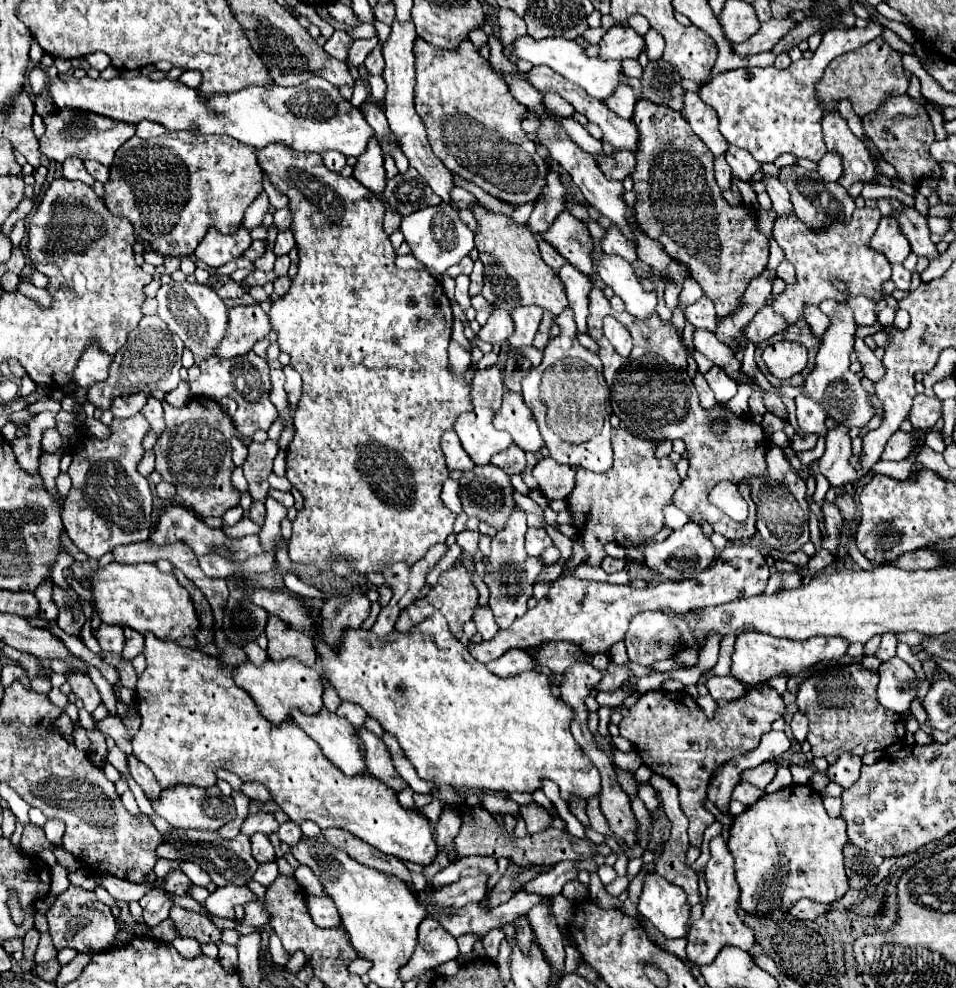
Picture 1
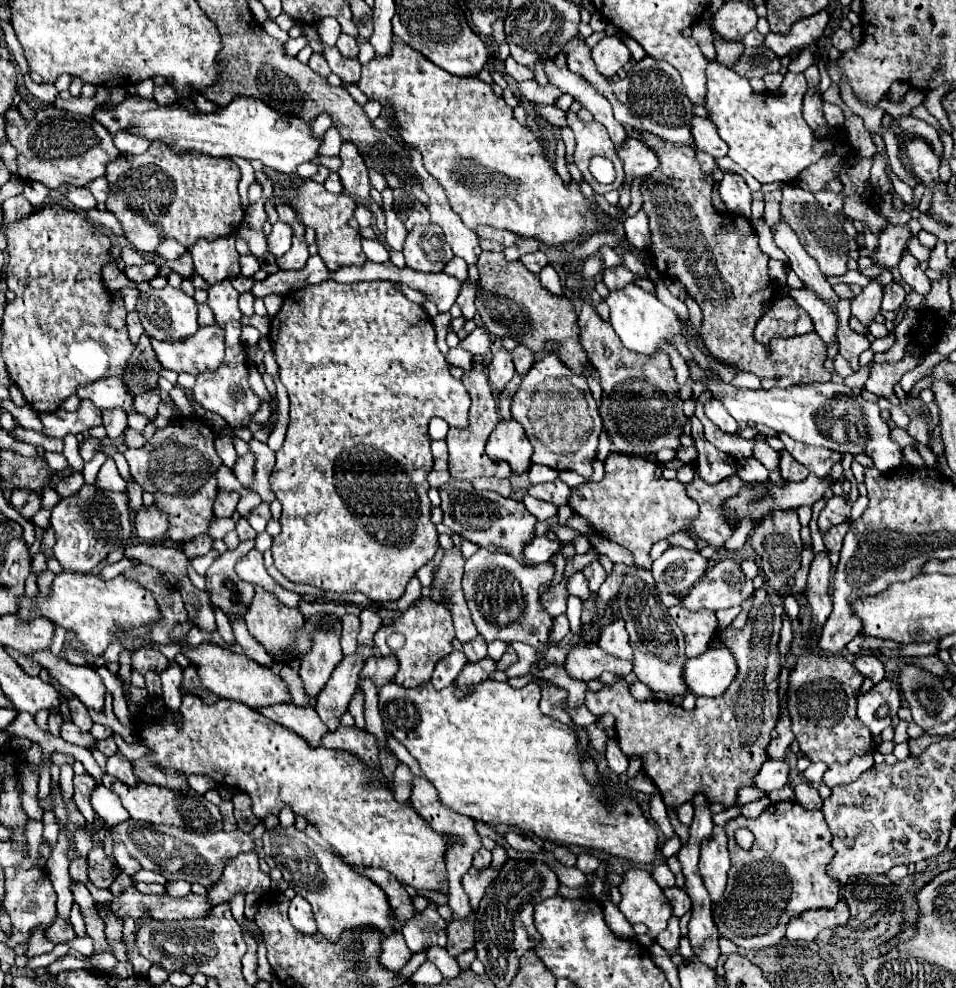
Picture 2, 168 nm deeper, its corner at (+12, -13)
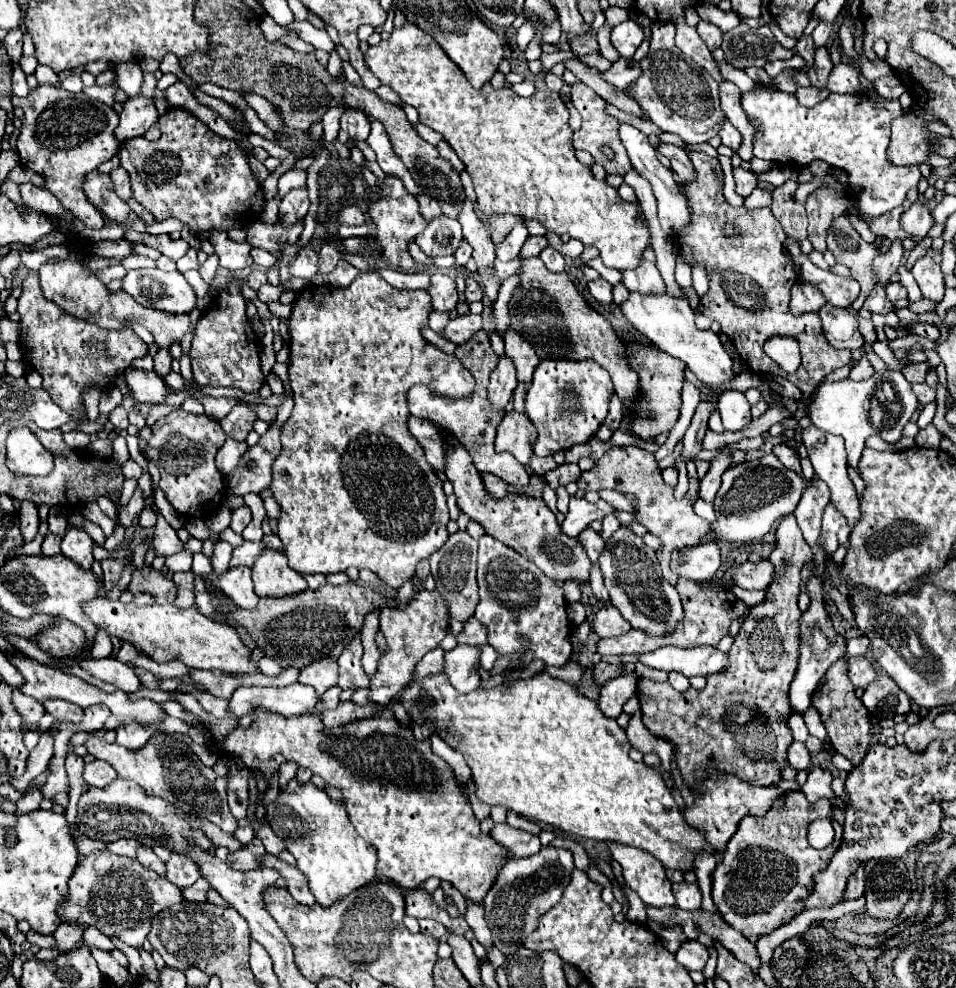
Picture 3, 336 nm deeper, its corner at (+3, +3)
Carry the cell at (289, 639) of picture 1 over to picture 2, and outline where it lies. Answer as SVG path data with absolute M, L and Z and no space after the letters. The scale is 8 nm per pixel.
M256 586L256 596L252 598L248 612L244 614L244 620L248 624L250 634L266 648L268 654L282 652L284 648L292 648L292 632L296 632L296 628L300 624L304 624L304 616L298 608L288 608L272 592L268 592L260 586Z

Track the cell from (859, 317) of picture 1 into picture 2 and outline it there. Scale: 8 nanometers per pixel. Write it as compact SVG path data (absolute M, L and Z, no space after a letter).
M870 280L868 286L862 288L862 292L852 302L852 314L868 328L868 324L874 320L874 316L880 312L882 304L882 290L884 286L876 280Z

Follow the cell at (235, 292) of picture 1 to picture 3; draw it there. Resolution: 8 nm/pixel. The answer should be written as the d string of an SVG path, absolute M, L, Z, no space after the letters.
M211 254L211 256L199 266L199 274L201 274L201 278L203 278L207 284L213 282L215 272L217 272L217 266L219 266L219 262L217 262L217 256L215 256L215 254Z

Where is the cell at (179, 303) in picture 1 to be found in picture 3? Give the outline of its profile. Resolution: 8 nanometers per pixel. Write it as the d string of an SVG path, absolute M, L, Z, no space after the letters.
M129 270L123 278L123 290L131 294L141 306L171 314L189 314L197 304L193 286L177 270Z

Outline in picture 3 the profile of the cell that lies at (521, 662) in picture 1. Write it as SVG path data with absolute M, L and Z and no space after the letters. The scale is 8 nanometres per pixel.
M457 646L445 654L445 674L457 692L473 692L481 686L481 650L477 646Z

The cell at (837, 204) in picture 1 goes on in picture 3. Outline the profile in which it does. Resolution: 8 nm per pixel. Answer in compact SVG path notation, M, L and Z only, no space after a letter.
M843 214L839 222L839 226L831 226L827 232L827 250L837 258L839 264L849 266L851 276L861 284L861 294L857 302L851 304L855 310L859 310L867 294L877 284L877 278L871 272L871 262L879 252L873 244L861 240L857 230L851 226L847 214Z

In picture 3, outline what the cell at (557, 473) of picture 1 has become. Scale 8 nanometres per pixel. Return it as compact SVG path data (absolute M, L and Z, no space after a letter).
M561 464L561 466L557 466L555 470L547 472L543 478L545 478L545 482L547 482L553 490L557 490L559 486L567 486L569 482L577 482L579 476L581 476L581 470L579 470L577 464Z

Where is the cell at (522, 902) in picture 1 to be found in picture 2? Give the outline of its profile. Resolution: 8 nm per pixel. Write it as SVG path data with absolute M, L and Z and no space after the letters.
M430 902L430 906L416 914L404 928L402 934L406 938L406 944L410 952L422 952L430 946L446 946L446 920L442 920L436 912L436 904Z

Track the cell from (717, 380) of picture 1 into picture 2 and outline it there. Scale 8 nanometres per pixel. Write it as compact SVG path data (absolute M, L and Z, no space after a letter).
M710 400L704 406L704 412L722 432L728 432L728 434L738 432L738 422L732 416L728 416L728 412L724 412L724 408L720 408L720 404L716 404L716 400Z

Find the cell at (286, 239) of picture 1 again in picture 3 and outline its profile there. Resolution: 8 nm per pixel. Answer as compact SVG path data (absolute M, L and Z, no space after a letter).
M307 188L291 190L279 202L279 220L283 226L293 226L297 222L303 222L307 210L309 210Z

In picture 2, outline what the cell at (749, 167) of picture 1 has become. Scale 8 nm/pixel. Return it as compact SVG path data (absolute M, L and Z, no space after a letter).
M724 174L720 182L720 196L726 208L738 216L748 218L752 206L752 192L746 186L744 178L738 174Z

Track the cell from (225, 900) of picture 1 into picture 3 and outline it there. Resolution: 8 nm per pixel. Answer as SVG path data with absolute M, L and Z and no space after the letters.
M101 850L85 856L75 868L75 874L71 876L69 882L71 886L69 886L67 900L59 910L61 920L79 922L83 926L89 924L97 926L103 934L107 936L115 934L121 940L127 940L131 944L135 944L131 932L145 928L151 916L183 900L183 890L179 886L143 868L139 860L123 858L111 854L109 850Z

